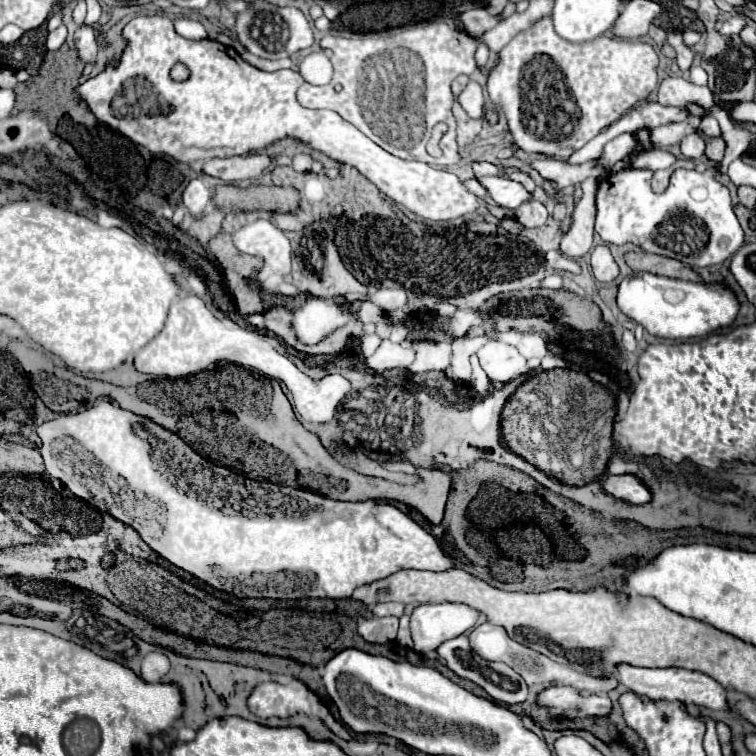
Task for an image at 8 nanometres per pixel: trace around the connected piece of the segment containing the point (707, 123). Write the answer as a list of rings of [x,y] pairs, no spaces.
[[[702,118],[702,122],[700,122],[700,136],[704,140],[720,136],[720,126],[718,126],[716,118]]]

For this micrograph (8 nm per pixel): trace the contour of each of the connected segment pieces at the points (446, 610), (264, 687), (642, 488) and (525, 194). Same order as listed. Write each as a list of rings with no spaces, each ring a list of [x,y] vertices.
[[[438,602],[420,604],[410,616],[410,634],[414,650],[420,654],[434,652],[442,642],[470,632],[478,622],[480,612],[468,604]]]
[[[278,680],[260,682],[260,684],[256,684],[256,686],[252,688],[252,692],[250,692],[246,704],[248,704],[248,710],[250,710],[252,714],[260,716],[260,718],[270,718],[270,716],[276,716],[276,718],[290,718],[290,716],[294,716],[294,714],[298,714],[298,712],[304,712],[306,716],[314,716],[314,718],[322,720],[336,736],[340,736],[340,738],[344,738],[344,740],[352,740],[352,732],[348,732],[346,726],[340,724],[340,722],[330,714],[330,710],[318,700],[316,694],[312,694],[306,686],[302,686],[302,684],[298,684],[298,682],[288,682],[288,684],[278,682]]]
[[[634,474],[608,476],[608,478],[602,480],[602,486],[614,498],[630,502],[630,504],[646,504],[648,496],[650,496],[648,486]]]
[[[482,176],[478,178],[486,190],[490,192],[492,200],[498,204],[498,206],[504,206],[504,208],[518,208],[522,202],[526,202],[530,198],[530,192],[520,184],[520,182],[514,182],[506,176]]]

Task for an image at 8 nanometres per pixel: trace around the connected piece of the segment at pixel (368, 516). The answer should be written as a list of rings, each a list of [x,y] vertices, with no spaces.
[[[98,400],[96,406],[84,410],[84,412],[76,412],[76,414],[58,414],[56,418],[36,426],[36,434],[42,440],[40,444],[40,454],[44,460],[44,468],[50,476],[62,480],[66,484],[66,488],[86,500],[88,504],[96,506],[102,512],[108,512],[110,516],[114,516],[116,520],[132,526],[142,540],[162,558],[166,558],[168,562],[172,562],[174,566],[194,574],[196,578],[204,580],[206,584],[228,592],[236,598],[284,598],[284,600],[298,600],[298,598],[350,598],[350,594],[354,592],[354,588],[366,584],[366,582],[376,582],[378,578],[386,578],[390,574],[394,574],[394,570],[402,570],[402,568],[416,568],[416,570],[448,570],[452,566],[450,558],[446,558],[436,542],[436,538],[426,532],[420,524],[416,524],[412,518],[408,518],[406,514],[402,514],[396,506],[386,504],[386,502],[374,502],[374,500],[366,500],[366,502],[338,502],[308,490],[300,490],[300,488],[290,488],[290,486],[280,486],[280,484],[272,484],[272,482],[264,482],[264,480],[250,480],[244,474],[232,472],[224,466],[216,466],[214,462],[202,458],[200,454],[196,454],[178,434],[166,430],[164,426],[156,424],[154,420],[146,418],[146,416],[138,416],[134,412],[128,412],[108,400]]]

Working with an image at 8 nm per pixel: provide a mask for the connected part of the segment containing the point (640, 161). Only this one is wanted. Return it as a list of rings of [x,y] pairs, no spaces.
[[[652,150],[648,154],[642,154],[634,158],[632,166],[634,168],[648,168],[648,170],[660,170],[660,168],[670,168],[676,162],[676,156],[668,150]]]

